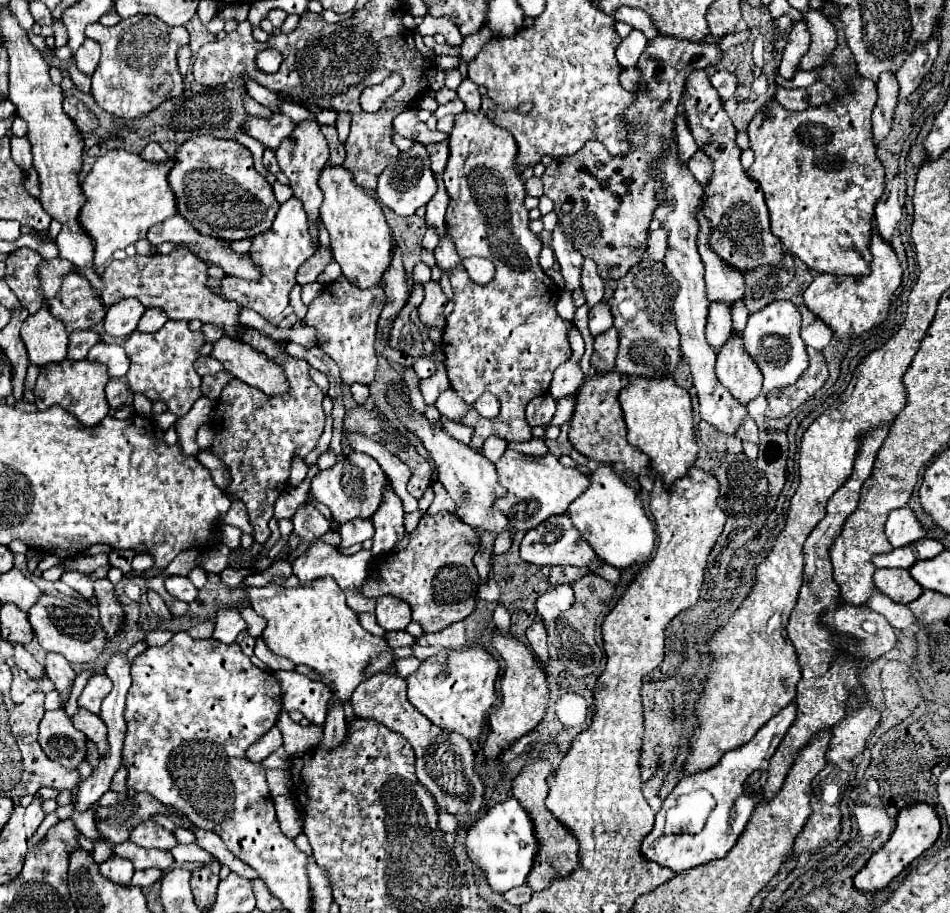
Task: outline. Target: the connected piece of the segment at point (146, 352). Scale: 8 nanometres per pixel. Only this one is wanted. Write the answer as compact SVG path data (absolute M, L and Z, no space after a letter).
M166 321L158 333L134 331L126 343L124 351L130 359L130 369L126 373L128 387L132 393L142 393L150 401L164 401L168 411L182 417L192 405L202 397L200 375L194 371L194 361L204 345L202 332L191 331L186 321Z

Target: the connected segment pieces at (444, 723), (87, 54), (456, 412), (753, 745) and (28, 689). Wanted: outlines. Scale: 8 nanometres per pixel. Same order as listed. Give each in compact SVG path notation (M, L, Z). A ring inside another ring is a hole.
M482 645L442 649L438 655L422 661L418 671L404 677L408 685L408 701L432 723L448 731L458 731L466 739L474 741L482 731L484 715L498 705L494 689L498 669L498 659L494 659Z
M86 39L80 45L80 49L76 51L74 59L76 59L76 65L78 65L80 71L92 75L96 65L98 65L98 61L100 61L100 45L96 45L92 39Z
M448 389L438 397L436 409L440 411L442 417L450 419L452 423L460 423L460 419L464 417L464 413L468 413L470 407L464 401L460 401L460 397L452 389Z
M790 703L778 715L774 715L766 725L762 725L762 729L746 745L724 753L720 763L716 763L712 769L682 779L674 787L674 791L664 799L662 809L656 813L656 823L654 823L652 833L642 841L644 857L650 859L650 861L656 861L658 865L668 867L668 869L672 869L676 873L724 857L728 853L728 849L732 849L732 845L736 843L736 837L746 827L754 805L760 801L760 795L756 795L756 797L746 795L744 781L752 771L768 769L768 761L774 755L774 751L780 745L780 741L784 739L784 735L788 731L788 727L792 725L794 717L796 717L796 705ZM694 789L706 789L716 799L716 805L710 811L710 815L706 817L704 827L700 829L700 833L688 833L688 831L680 831L680 833L672 833L672 835L666 833L664 831L666 829L666 809L672 807L672 797L678 797L678 795L684 795L684 793L692 793Z
M12 667L12 673L14 673L14 681L12 681L12 699L16 703L22 703L30 693L34 691L44 691L44 693L50 693L52 689L56 689L52 685L52 681L48 681L48 677L42 677L42 679L32 679L26 671L22 669L16 669Z

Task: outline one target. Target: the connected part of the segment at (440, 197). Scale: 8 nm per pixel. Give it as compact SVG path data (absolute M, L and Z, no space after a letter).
M436 179L436 183L438 183L438 191L426 205L426 225L428 229L434 229L438 237L442 237L444 235L444 213L448 207L448 193L444 189L442 179Z

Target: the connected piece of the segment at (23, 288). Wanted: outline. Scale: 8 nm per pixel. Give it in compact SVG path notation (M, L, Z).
M26 247L16 249L6 259L6 283L16 293L24 309L28 313L36 313L42 303L42 295L38 289L38 275L36 267L42 261L42 257Z

